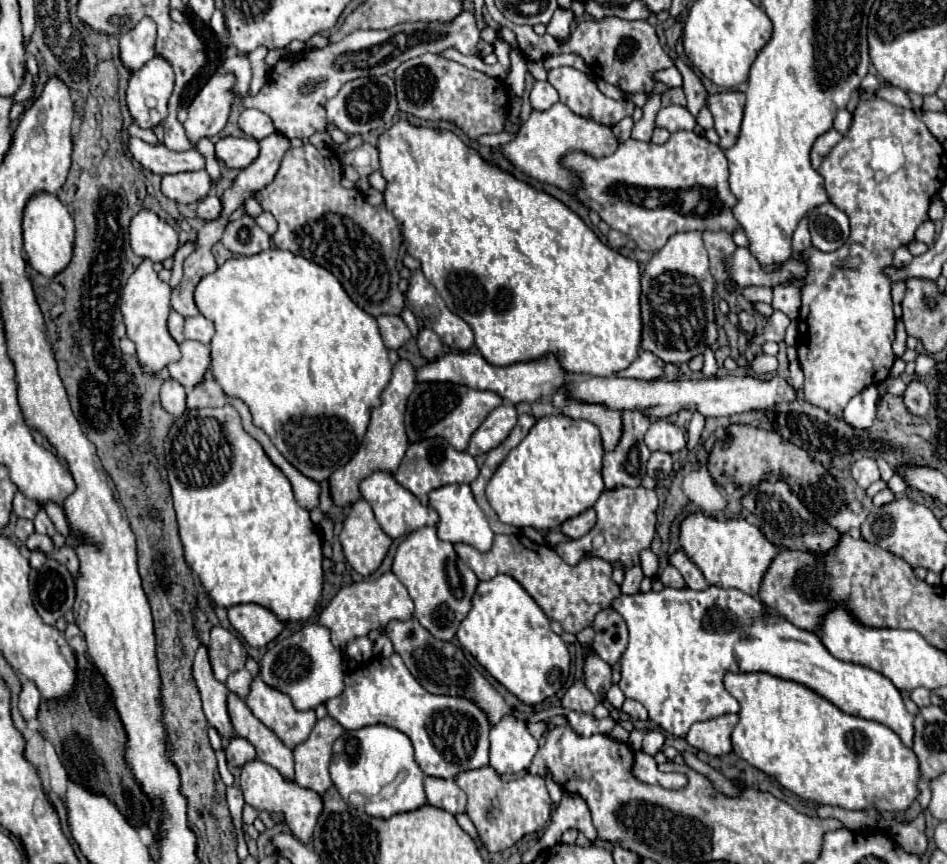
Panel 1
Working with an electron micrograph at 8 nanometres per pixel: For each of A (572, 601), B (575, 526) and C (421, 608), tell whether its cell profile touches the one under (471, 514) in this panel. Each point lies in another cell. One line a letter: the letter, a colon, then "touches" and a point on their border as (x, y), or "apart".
A: touches (476, 547)
B: apart
C: touches (443, 539)

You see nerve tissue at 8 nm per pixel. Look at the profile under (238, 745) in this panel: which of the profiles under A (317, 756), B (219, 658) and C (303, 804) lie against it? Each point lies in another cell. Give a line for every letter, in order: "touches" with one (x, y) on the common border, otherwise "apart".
A: apart
B: apart
C: touches (247, 761)

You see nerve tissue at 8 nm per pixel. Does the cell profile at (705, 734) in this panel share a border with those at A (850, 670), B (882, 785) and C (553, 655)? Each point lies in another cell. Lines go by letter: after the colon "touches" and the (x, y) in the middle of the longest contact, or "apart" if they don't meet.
A: touches (709, 719)
B: touches (733, 730)
C: apart

